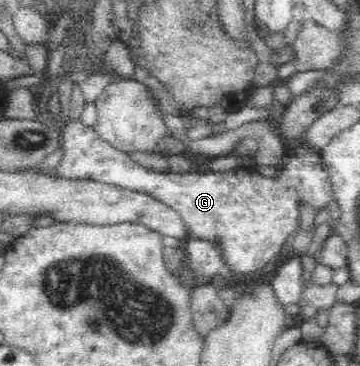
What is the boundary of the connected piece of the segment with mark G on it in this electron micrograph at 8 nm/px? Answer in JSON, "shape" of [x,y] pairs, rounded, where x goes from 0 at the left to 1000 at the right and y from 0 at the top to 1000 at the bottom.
{"shape":[[[197,328],[194,342],[175,361],[175,426],[156,464],[167,464],[169,475],[189,484],[292,495],[428,530],[500,579],[522,628],[522,650],[592,672],[608,691],[614,721],[650,757],[689,757],[689,751],[700,757],[700,751],[739,751],[739,746],[769,740],[767,719],[789,675],[831,631],[833,582],[850,568],[881,577],[906,566],[925,541],[925,516],[886,413],[861,404],[839,385],[825,388],[811,404],[794,404],[783,440],[761,464],[661,454],[631,467],[561,473],[561,478],[472,467],[439,473],[411,467],[383,443],[364,437],[350,415],[286,385],[256,344],[231,342],[217,328]]]}

